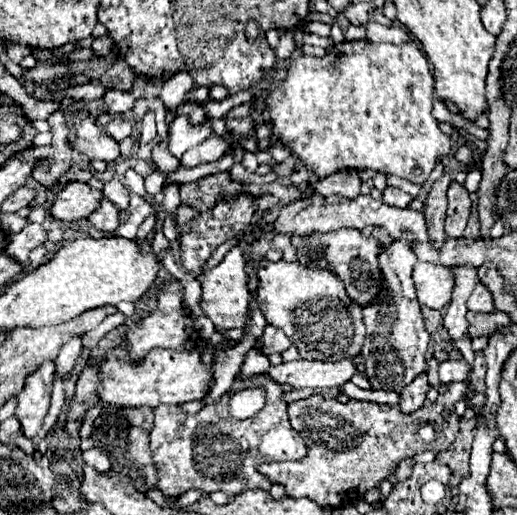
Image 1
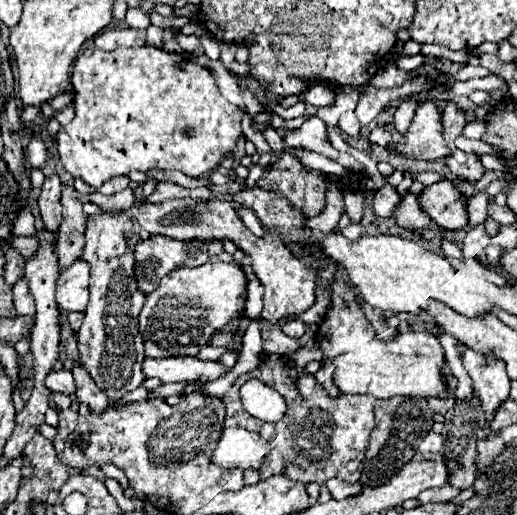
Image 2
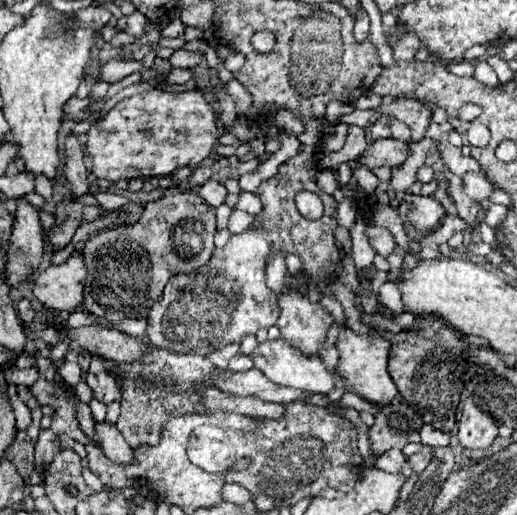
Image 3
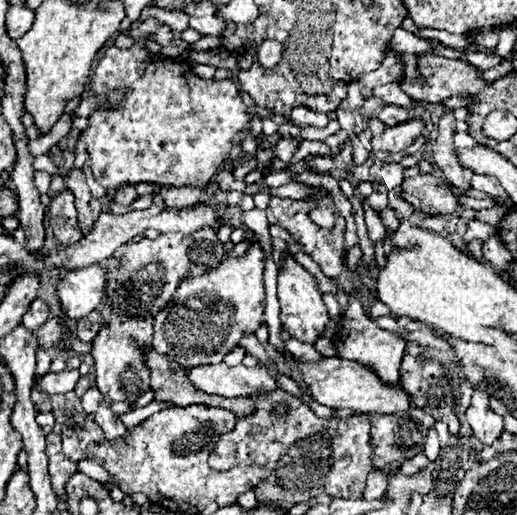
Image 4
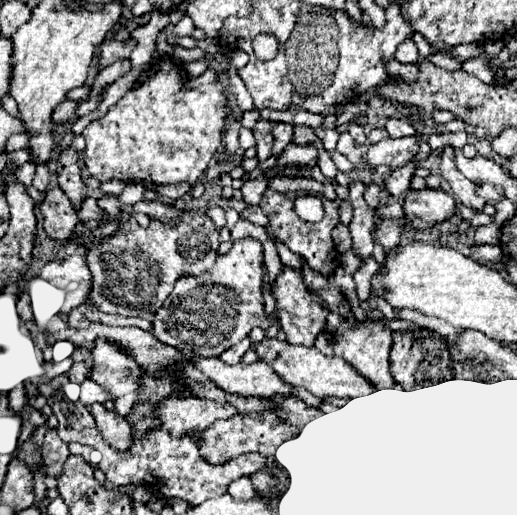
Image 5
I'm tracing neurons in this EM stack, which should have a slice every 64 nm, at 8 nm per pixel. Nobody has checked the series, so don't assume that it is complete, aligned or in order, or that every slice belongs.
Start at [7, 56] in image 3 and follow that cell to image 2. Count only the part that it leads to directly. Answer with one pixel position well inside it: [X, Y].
[60, 18]

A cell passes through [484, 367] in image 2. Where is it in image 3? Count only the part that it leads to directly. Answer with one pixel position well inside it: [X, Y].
[476, 431]

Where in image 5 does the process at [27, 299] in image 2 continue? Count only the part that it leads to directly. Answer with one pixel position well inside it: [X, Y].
[24, 309]

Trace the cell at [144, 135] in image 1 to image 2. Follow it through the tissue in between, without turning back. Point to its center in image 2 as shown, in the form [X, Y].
[350, 124]

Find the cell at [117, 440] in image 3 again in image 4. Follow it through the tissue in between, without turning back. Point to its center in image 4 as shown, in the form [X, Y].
[114, 430]

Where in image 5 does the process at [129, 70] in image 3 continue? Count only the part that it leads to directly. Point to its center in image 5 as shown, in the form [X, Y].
[119, 70]

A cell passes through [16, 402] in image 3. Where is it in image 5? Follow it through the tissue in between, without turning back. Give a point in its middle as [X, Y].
[30, 418]

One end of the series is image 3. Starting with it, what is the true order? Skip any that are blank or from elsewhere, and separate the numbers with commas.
3, 5, 4, 1, 2

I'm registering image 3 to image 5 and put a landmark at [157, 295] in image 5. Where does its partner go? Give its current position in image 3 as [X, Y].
[150, 292]

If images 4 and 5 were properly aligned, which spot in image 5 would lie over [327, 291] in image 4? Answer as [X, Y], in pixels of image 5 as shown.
[319, 285]

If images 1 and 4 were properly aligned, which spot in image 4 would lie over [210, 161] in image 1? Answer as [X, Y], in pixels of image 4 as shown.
[303, 161]

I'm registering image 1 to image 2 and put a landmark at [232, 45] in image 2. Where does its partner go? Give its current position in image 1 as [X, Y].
[277, 27]

